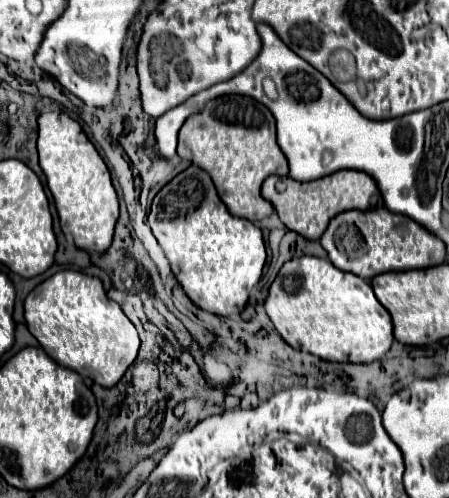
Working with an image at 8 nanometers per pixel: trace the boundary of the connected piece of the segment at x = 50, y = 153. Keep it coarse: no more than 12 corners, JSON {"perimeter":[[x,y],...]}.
{"perimeter":[[66,113],[38,117],[38,155],[62,231],[104,253],[118,197]]}

